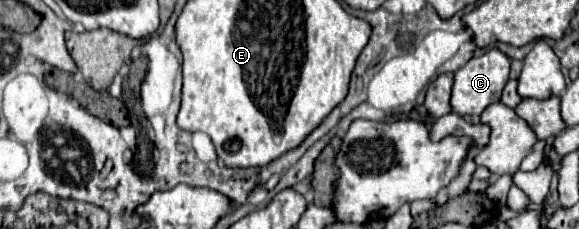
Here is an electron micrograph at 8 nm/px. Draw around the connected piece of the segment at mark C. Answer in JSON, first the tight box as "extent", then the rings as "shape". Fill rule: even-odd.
{"extent":[451,48,511,114],"shape":[[[491,48],[481,56],[471,58],[463,68],[455,72],[455,84],[453,84],[453,96],[451,106],[457,114],[481,114],[489,104],[501,100],[501,92],[509,80],[509,68],[511,60],[505,56],[499,48]]]}

